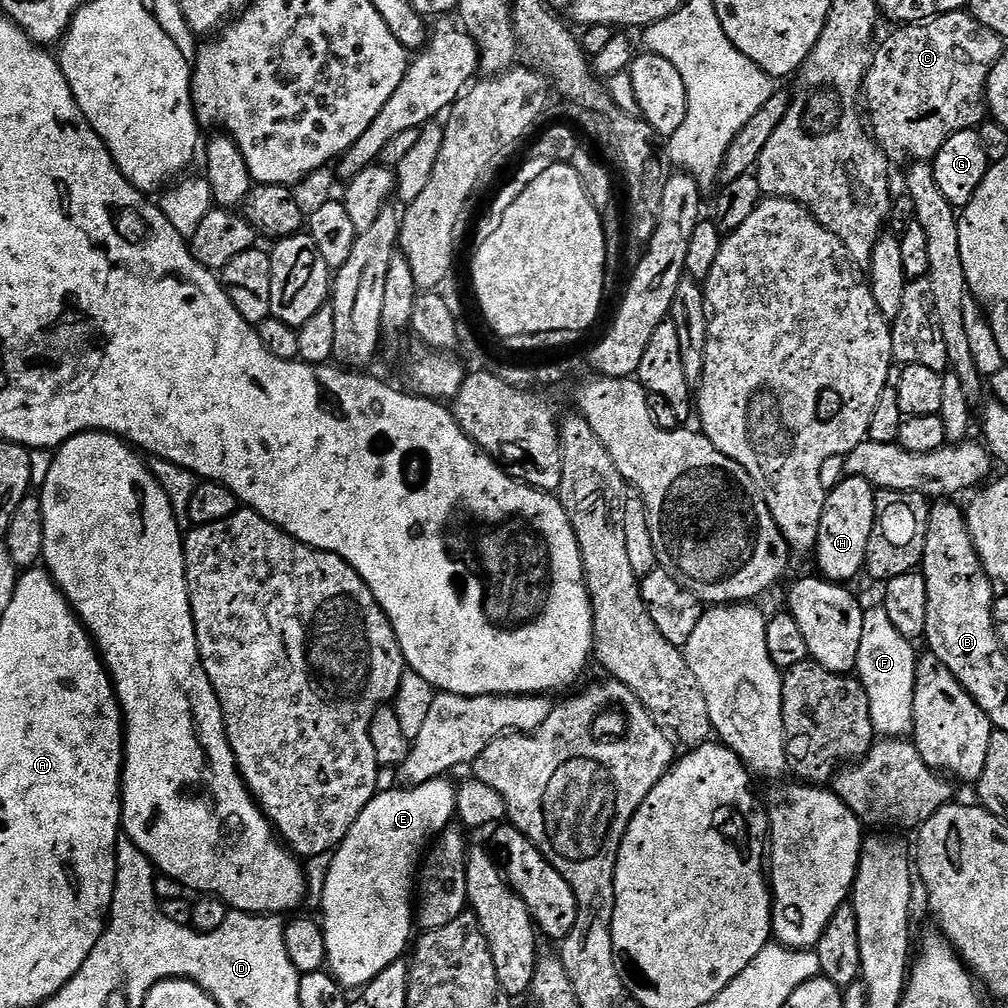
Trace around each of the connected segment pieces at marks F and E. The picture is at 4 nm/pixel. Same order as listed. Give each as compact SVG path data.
M883 606L868 608L862 622L862 642L858 646L858 658L855 671L858 673L860 685L864 687L866 698L870 702L870 722L873 733L880 738L908 738L912 736L914 726L914 678L918 652L915 652L913 641L902 638L893 623L890 614L886 614Z
M439 778L413 788L395 786L389 792L377 792L366 810L358 814L346 838L331 853L330 870L324 879L322 927L328 955L326 968L335 976L341 988L367 988L378 978L378 974L382 974L382 970L386 970L386 966L409 951L414 929L414 885L418 880L422 857L430 841L445 831L456 815L457 785L448 780Z

